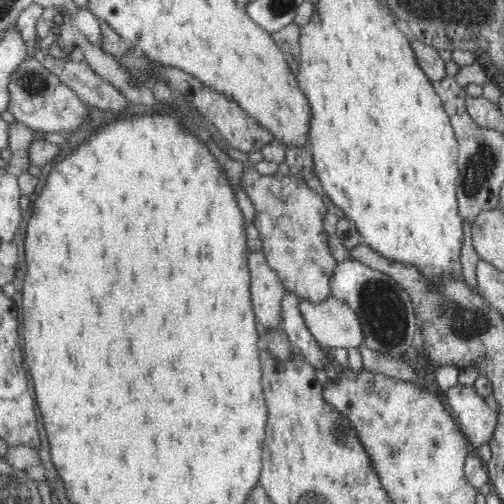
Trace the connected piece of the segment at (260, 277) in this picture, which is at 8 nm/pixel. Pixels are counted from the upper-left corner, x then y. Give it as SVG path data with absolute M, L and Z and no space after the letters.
M249 251L250 298L258 325L267 330L280 327L281 298L286 290L277 273L268 265L263 252Z

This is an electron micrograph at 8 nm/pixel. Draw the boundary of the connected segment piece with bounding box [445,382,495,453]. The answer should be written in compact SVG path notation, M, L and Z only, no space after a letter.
M459 382L445 392L446 405L459 424L472 450L479 452L482 444L488 443L495 427L495 412L476 392L475 385L464 386Z

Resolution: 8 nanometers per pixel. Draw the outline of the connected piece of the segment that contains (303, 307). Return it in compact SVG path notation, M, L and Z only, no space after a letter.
M336 297L318 304L301 299L300 312L320 346L341 350L363 345L362 325L348 303Z

